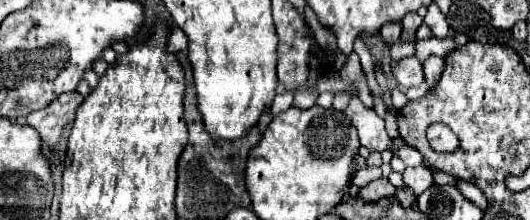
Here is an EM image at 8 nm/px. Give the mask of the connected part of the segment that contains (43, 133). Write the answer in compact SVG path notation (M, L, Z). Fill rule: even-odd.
M64 93L54 103L50 103L44 109L32 111L28 115L28 125L34 127L40 133L40 139L44 147L52 149L62 139L62 131L68 123L74 121L78 105L84 101L80 93Z

